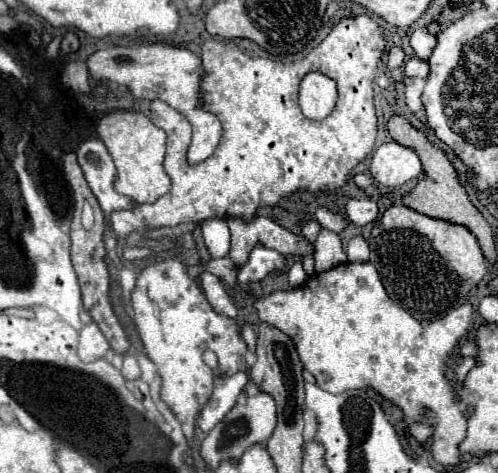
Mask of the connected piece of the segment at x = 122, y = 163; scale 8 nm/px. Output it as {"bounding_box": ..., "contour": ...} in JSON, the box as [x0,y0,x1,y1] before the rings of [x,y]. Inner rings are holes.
{"bounding_box":[97,110,171,204],"contour":[[[121,110],[105,114],[99,120],[97,134],[107,146],[117,166],[117,192],[133,198],[137,204],[155,202],[169,192],[171,180],[163,168],[165,158],[165,132],[155,126],[143,112]]]}

